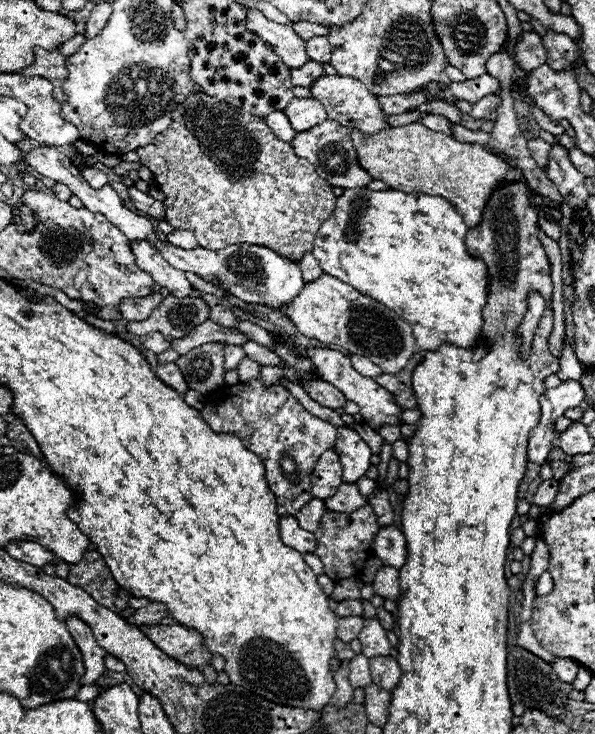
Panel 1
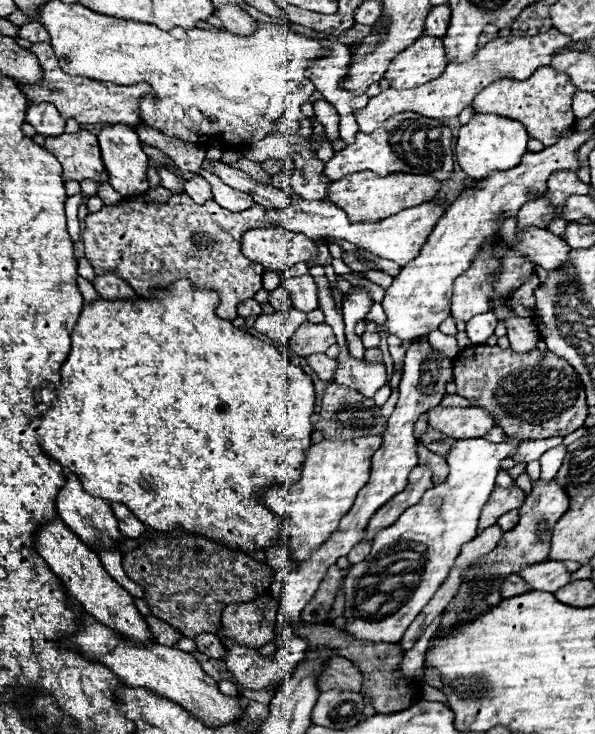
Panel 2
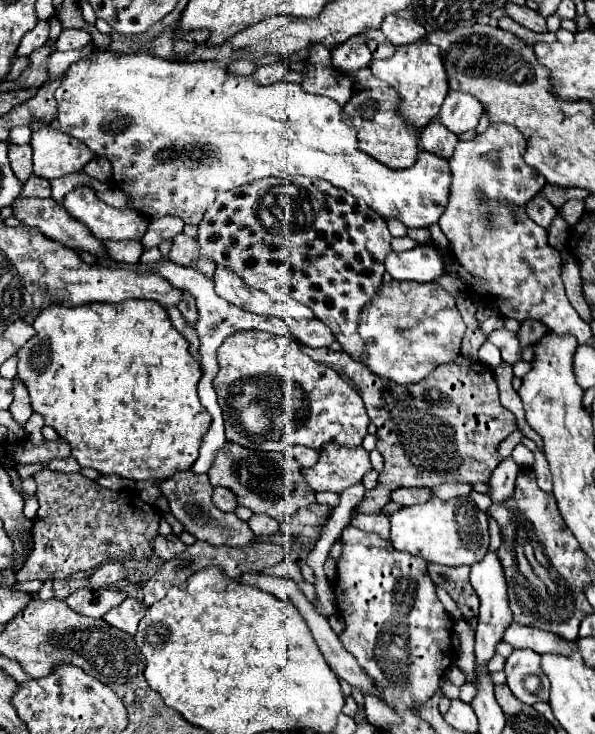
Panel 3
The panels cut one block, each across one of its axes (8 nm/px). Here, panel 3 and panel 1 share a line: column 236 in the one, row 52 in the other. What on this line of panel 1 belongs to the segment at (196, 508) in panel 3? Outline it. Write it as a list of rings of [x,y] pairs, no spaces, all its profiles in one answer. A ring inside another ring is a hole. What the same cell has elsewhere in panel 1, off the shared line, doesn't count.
[[[522,32],[522,40],[516,46],[516,62],[526,72],[536,70],[538,66],[548,62],[542,38],[536,32]]]

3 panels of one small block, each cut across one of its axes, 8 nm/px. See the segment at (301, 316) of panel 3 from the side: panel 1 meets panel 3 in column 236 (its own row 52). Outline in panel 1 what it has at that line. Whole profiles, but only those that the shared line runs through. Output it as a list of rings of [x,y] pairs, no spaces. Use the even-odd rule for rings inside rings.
[[[250,10],[248,28],[252,32],[258,32],[262,40],[266,40],[266,44],[274,48],[278,56],[282,56],[288,68],[302,68],[310,60],[306,54],[306,42],[290,26],[264,18],[260,10]]]

